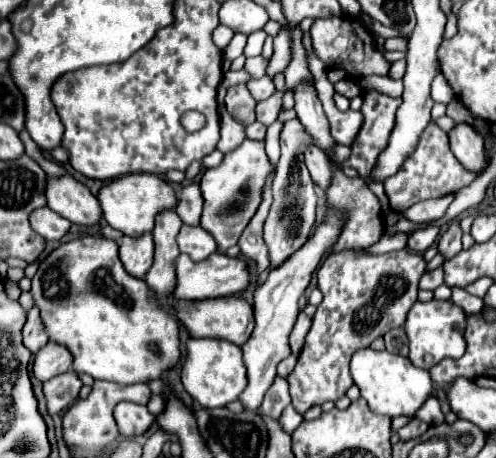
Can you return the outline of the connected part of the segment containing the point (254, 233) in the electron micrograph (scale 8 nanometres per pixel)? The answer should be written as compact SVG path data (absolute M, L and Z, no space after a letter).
M273 174L267 178L267 184L263 188L263 200L255 212L255 216L251 218L251 222L247 224L247 228L243 230L241 238L239 238L239 248L241 248L241 256L243 258L251 258L257 262L257 270L263 272L269 266L269 256L267 256L267 244L263 240L263 224L273 200L273 192L271 192L271 180Z

